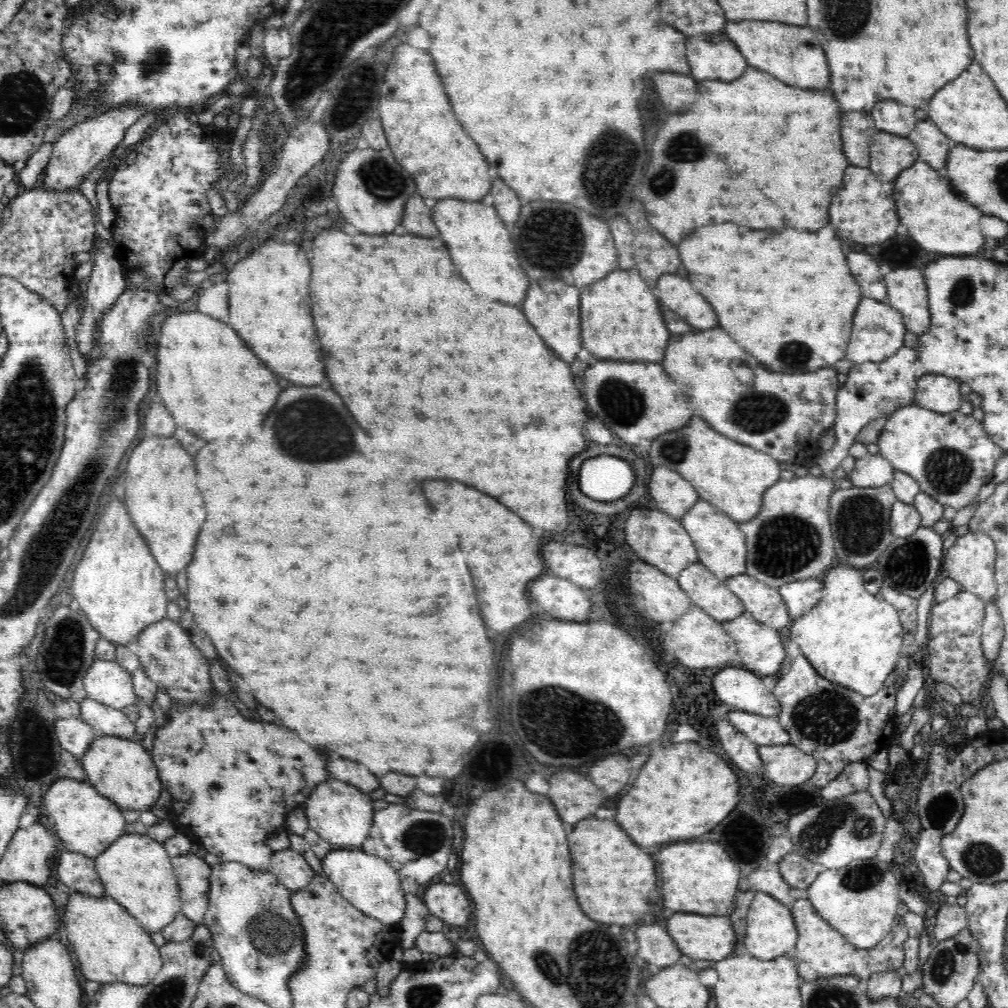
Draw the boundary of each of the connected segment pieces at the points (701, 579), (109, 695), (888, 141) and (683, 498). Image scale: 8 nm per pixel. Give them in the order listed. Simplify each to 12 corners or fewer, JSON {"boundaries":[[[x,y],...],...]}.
{"boundaries":[[[700,562],[676,580],[693,605],[725,623],[744,612],[724,580]],[[94,658],[88,697],[122,710],[136,704],[131,674],[117,660]],[[880,130],[871,137],[868,167],[892,184],[919,158],[908,137]],[[666,466],[652,470],[656,508],[680,519],[700,499],[690,482]]]}

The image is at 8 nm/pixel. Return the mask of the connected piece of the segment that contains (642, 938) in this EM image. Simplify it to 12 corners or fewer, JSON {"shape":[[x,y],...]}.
{"shape":[[661,922],[638,926],[636,956],[666,968],[683,956]]}

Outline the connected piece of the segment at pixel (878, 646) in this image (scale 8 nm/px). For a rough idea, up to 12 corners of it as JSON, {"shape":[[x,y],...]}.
{"shape":[[848,563],[789,638],[822,677],[863,695],[903,648],[898,611]]}

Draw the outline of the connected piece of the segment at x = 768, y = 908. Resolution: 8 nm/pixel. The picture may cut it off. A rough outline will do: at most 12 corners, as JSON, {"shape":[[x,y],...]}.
{"shape":[[756,893],[745,951],[768,962],[791,955],[798,933],[789,908]]}

